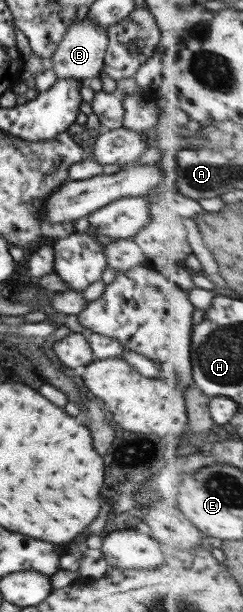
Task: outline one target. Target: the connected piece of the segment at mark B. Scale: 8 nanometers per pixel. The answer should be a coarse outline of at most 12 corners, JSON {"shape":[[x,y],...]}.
{"shape":[[74,21],[50,57],[58,80],[100,74],[104,28]]}

